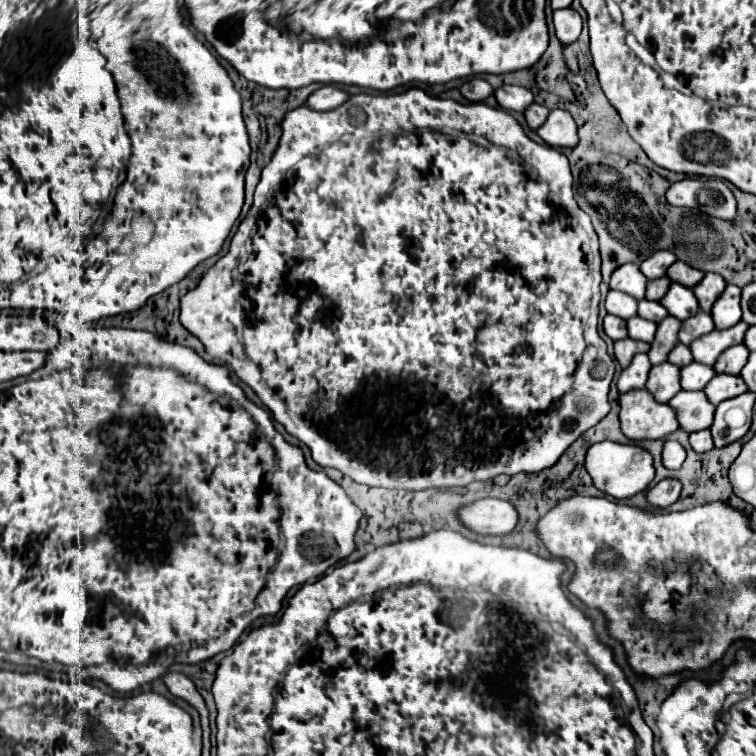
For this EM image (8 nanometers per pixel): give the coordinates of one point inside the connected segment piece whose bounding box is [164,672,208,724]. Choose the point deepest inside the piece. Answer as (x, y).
(181, 686)

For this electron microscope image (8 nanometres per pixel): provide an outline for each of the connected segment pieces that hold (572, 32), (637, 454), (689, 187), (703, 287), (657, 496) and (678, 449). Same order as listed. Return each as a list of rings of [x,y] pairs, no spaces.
[[[564,8],[564,10],[556,10],[554,12],[554,28],[556,28],[556,36],[562,44],[570,44],[574,42],[580,32],[582,32],[582,18],[578,12],[574,12],[572,8]]]
[[[604,440],[600,444],[590,446],[586,454],[586,470],[594,480],[594,486],[612,498],[624,500],[632,498],[634,494],[646,490],[646,486],[654,480],[654,466],[652,466],[652,454],[640,446],[628,446],[628,444],[616,444],[610,440]]]
[[[684,178],[674,182],[666,192],[666,200],[672,206],[698,208],[722,220],[736,216],[736,198],[726,182],[718,178]]]
[[[706,274],[704,280],[696,288],[692,288],[692,292],[694,292],[694,296],[696,296],[698,304],[700,304],[700,310],[710,312],[712,304],[724,292],[724,288],[726,288],[726,282],[724,282],[722,276],[718,276],[718,274]]]
[[[666,478],[662,482],[658,482],[650,492],[648,492],[648,502],[654,506],[670,506],[678,500],[682,490],[682,484],[676,478]]]
[[[666,440],[662,448],[662,464],[670,470],[678,470],[686,460],[686,450],[676,440]]]

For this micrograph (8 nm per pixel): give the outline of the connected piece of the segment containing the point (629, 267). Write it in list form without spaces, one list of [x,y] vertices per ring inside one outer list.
[[[622,264],[620,268],[614,270],[612,280],[610,280],[610,288],[612,290],[620,290],[626,292],[630,296],[634,296],[636,300],[644,298],[646,292],[646,276],[640,272],[638,264]]]

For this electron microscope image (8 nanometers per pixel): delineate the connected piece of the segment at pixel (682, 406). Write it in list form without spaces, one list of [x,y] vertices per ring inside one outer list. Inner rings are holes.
[[[680,390],[668,404],[676,410],[678,424],[686,432],[698,432],[712,426],[716,408],[708,402],[704,392]]]

